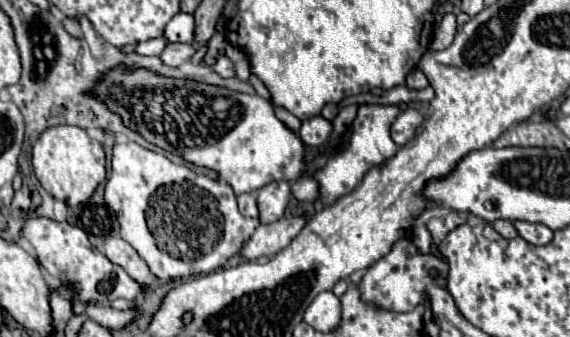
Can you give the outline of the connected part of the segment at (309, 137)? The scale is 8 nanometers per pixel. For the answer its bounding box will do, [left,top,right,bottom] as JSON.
[298,116,332,148]

